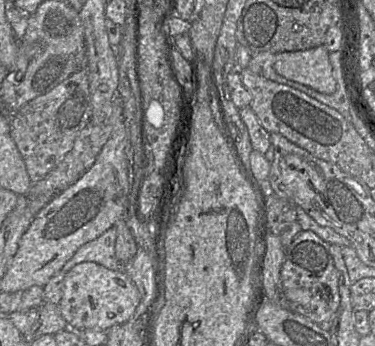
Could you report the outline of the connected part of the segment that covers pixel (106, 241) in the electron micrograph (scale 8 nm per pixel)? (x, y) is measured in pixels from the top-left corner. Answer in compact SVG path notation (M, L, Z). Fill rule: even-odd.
M112 226L98 238L81 246L68 260L61 273L67 273L75 265L82 262L95 262L110 270L124 271L124 263L121 263L115 255L117 239L116 226Z

